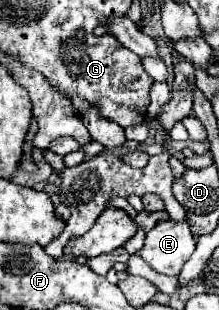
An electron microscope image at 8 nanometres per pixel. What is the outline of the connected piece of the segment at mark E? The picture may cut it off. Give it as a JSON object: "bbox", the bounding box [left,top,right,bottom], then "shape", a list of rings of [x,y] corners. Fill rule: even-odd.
{"bbox":[137,222,195,276],"shape":[[[157,222],[145,236],[145,246],[137,252],[155,272],[177,276],[195,250],[187,222]]]}

